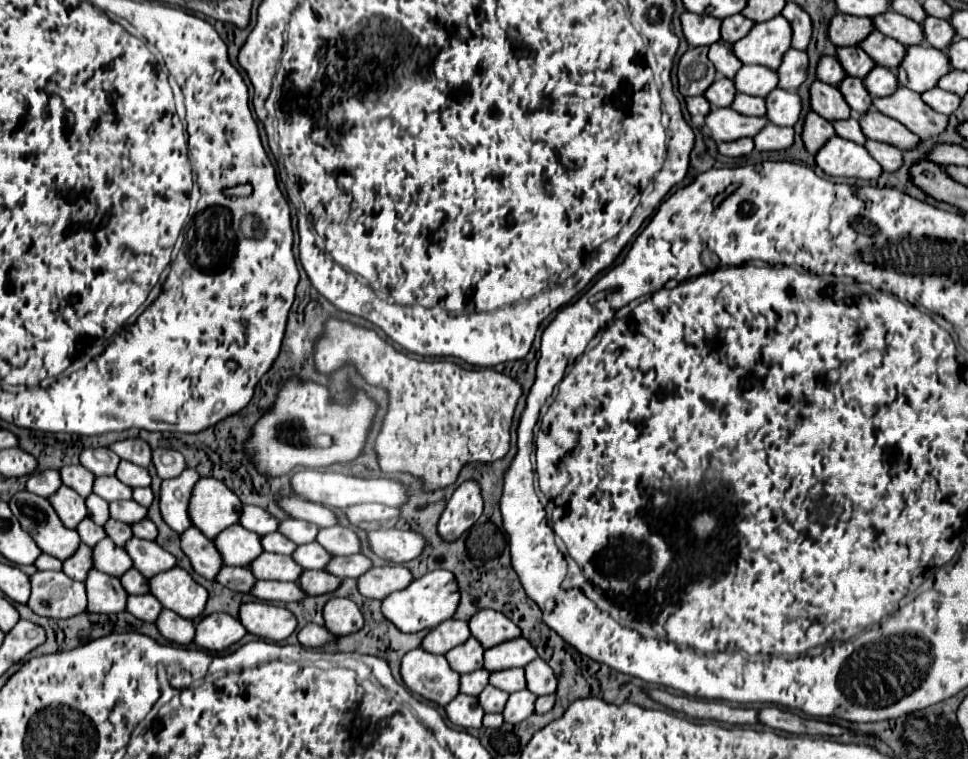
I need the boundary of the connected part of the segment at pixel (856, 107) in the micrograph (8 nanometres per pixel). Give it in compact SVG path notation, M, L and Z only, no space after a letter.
M845 77L837 89L841 91L843 99L847 101L847 105L853 111L865 113L871 107L871 95L867 93L867 89L859 77Z

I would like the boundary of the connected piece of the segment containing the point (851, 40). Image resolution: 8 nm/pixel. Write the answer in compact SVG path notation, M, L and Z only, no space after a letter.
M835 13L835 17L831 17L829 21L827 37L835 47L851 47L859 45L859 41L863 41L863 37L867 37L867 33L871 31L873 25L869 17L851 17Z

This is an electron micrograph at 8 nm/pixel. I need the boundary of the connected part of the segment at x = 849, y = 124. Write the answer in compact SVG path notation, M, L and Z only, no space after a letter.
M857 115L849 117L849 119L841 119L841 121L833 121L833 129L839 137L843 139L851 139L851 141L857 141L859 145L865 145L865 135L863 131L859 129L859 121L857 121Z

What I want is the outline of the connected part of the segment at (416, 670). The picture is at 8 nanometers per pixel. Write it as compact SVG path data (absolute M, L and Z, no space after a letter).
M421 647L403 657L401 677L413 693L441 707L459 693L459 675L449 667L447 659L443 655L431 655Z

